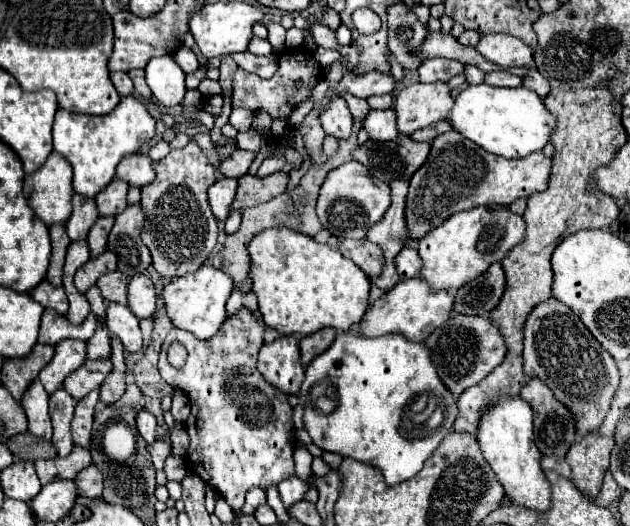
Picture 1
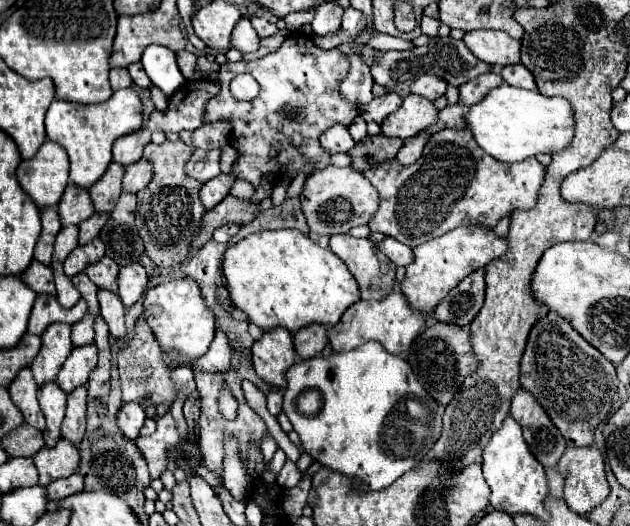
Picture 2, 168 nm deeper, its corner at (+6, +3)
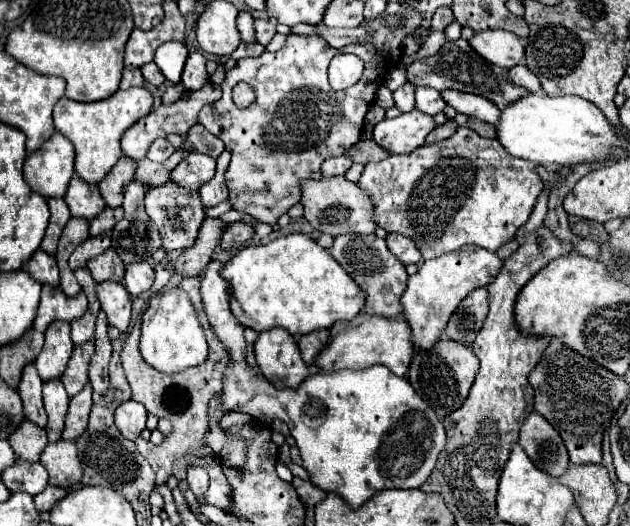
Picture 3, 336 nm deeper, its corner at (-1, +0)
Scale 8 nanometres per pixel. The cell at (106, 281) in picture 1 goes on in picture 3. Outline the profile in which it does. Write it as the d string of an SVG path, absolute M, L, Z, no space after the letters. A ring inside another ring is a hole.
M107 249L107 253L101 253L99 257L93 257L91 261L87 261L87 267L97 283L109 281L109 279L123 281L123 275L125 275L125 265L113 249Z

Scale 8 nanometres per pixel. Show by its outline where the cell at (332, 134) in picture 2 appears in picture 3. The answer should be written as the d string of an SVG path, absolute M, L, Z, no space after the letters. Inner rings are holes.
M347 155L333 157L333 159L327 159L327 161L323 163L321 175L323 175L323 177L339 177L339 175L345 175L351 165L353 165L353 161L351 161Z

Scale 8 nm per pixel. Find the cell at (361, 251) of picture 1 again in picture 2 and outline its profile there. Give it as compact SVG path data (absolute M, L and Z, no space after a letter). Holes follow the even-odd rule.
M346 234L330 236L330 250L342 262L346 262L348 270L352 272L352 276L356 278L356 282L360 286L360 292L362 292L364 300L382 300L384 296L388 296L392 292L397 267L376 246L370 246L368 238L352 238L352 236L346 236Z

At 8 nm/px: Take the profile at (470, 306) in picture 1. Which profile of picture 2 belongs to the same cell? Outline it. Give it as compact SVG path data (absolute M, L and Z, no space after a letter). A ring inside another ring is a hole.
M484 268L466 276L450 294L436 306L434 318L440 322L454 322L458 326L470 326L472 318L480 312L486 296Z

